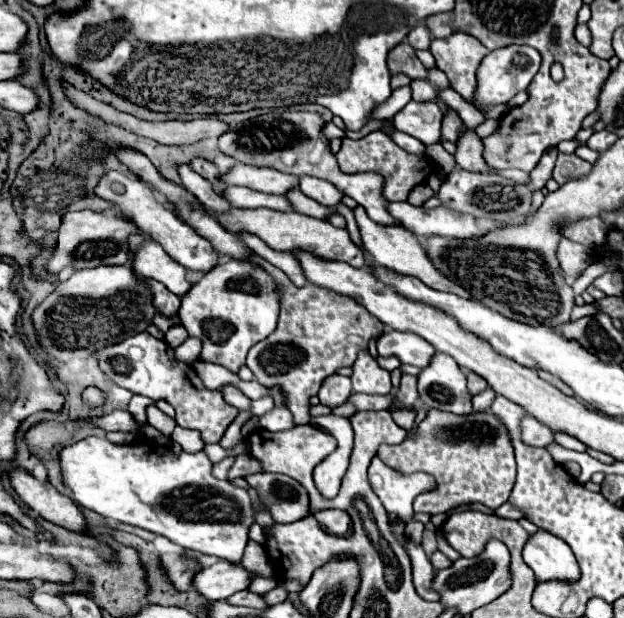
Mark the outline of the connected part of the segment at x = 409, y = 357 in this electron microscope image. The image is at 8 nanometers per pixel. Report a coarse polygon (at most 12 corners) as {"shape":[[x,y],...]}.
{"shape":[[400,330],[378,336],[380,356],[424,368],[436,352],[424,338]]}

